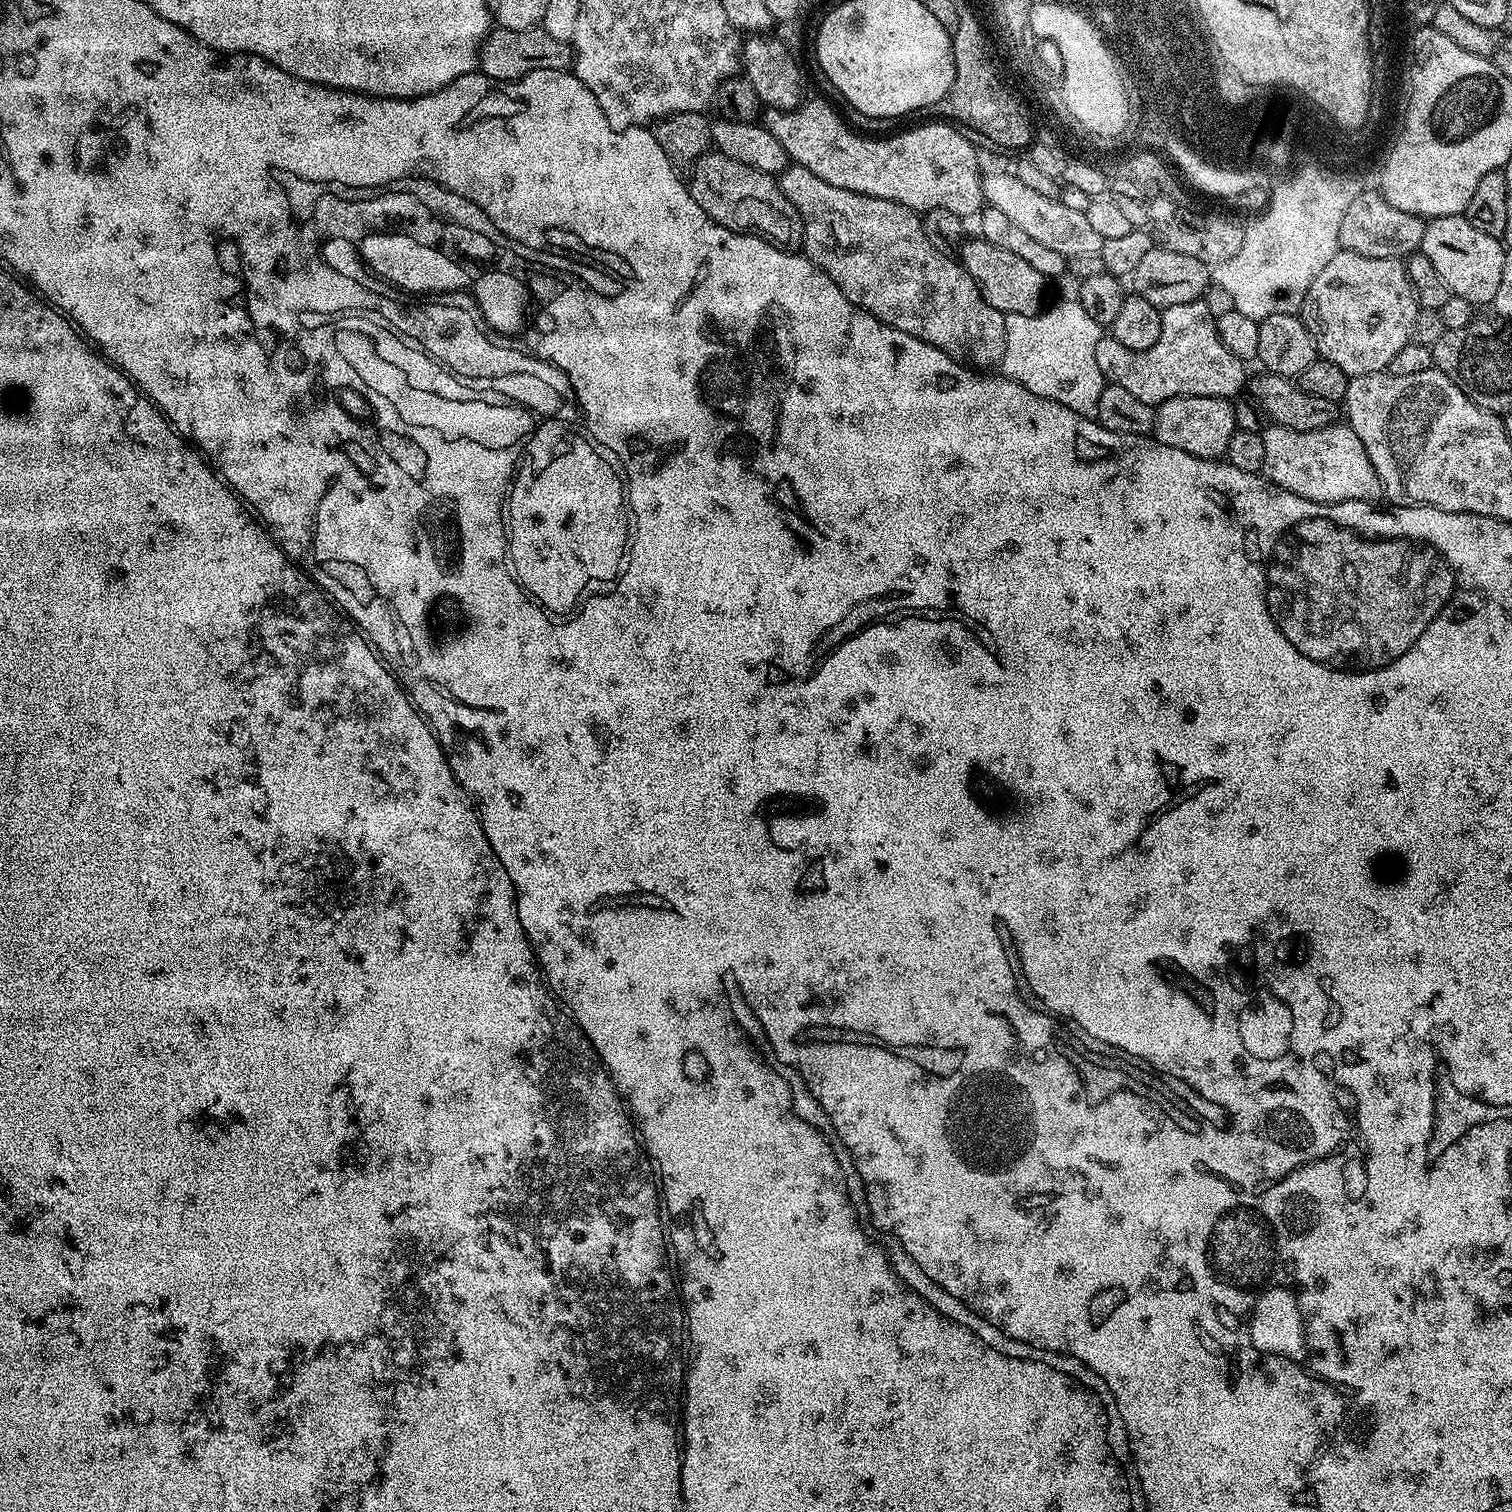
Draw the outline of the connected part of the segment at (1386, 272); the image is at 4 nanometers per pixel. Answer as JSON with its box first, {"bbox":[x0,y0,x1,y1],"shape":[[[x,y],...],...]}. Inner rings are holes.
{"bbox":[1298,250,1417,378],"shape":[[[1341,250],[1330,258],[1330,262],[1326,262],[1322,274],[1310,282],[1310,290],[1306,290],[1298,315],[1314,338],[1317,353],[1323,359],[1334,362],[1338,370],[1351,378],[1387,369],[1390,358],[1394,358],[1394,354],[1410,342],[1417,309],[1416,293],[1412,291],[1412,283],[1399,259],[1366,258],[1362,254]]]}

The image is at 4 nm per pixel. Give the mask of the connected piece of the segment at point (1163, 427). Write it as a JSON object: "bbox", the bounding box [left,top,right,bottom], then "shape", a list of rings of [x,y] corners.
{"bbox":[1151,396,1236,460],"shape":[[[1179,396],[1155,405],[1156,417],[1151,435],[1166,446],[1174,446],[1174,450],[1186,450],[1186,454],[1194,454],[1194,458],[1203,460],[1220,460],[1227,453],[1230,438],[1236,433],[1232,400],[1222,396]]]}

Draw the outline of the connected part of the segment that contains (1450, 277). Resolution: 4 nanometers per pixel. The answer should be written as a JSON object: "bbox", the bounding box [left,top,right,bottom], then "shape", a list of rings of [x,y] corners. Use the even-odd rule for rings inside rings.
{"bbox":[1419,214,1505,306],"shape":[[[1463,214],[1431,217],[1425,223],[1419,251],[1424,252],[1426,258],[1430,258],[1434,270],[1438,270],[1438,278],[1446,282],[1451,295],[1466,298],[1466,302],[1473,306],[1491,305],[1495,301],[1498,286],[1502,282],[1505,245],[1497,237],[1470,226]]]}

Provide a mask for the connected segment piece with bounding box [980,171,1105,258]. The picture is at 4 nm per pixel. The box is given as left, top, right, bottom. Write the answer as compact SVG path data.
M1011 171L992 172L980 181L984 191L984 204L994 210L1002 210L1010 218L1014 218L1025 234L1042 242L1049 250L1058 250L1065 258L1077 256L1078 254L1097 254L1104 241L1099 234L1090 226L1089 220L1084 212L1070 210L1057 198L1042 198L1042 194L1034 194L1030 186L1025 186Z

